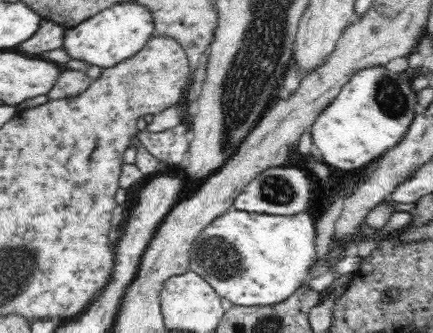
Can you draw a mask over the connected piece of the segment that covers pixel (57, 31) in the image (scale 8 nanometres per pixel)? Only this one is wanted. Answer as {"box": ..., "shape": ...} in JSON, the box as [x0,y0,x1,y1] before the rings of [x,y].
{"box":[16,19,65,57],"shape":[[[42,19],[35,34],[30,39],[23,41],[16,50],[24,55],[35,57],[51,49],[60,49],[62,48],[65,30],[65,26]]]}

